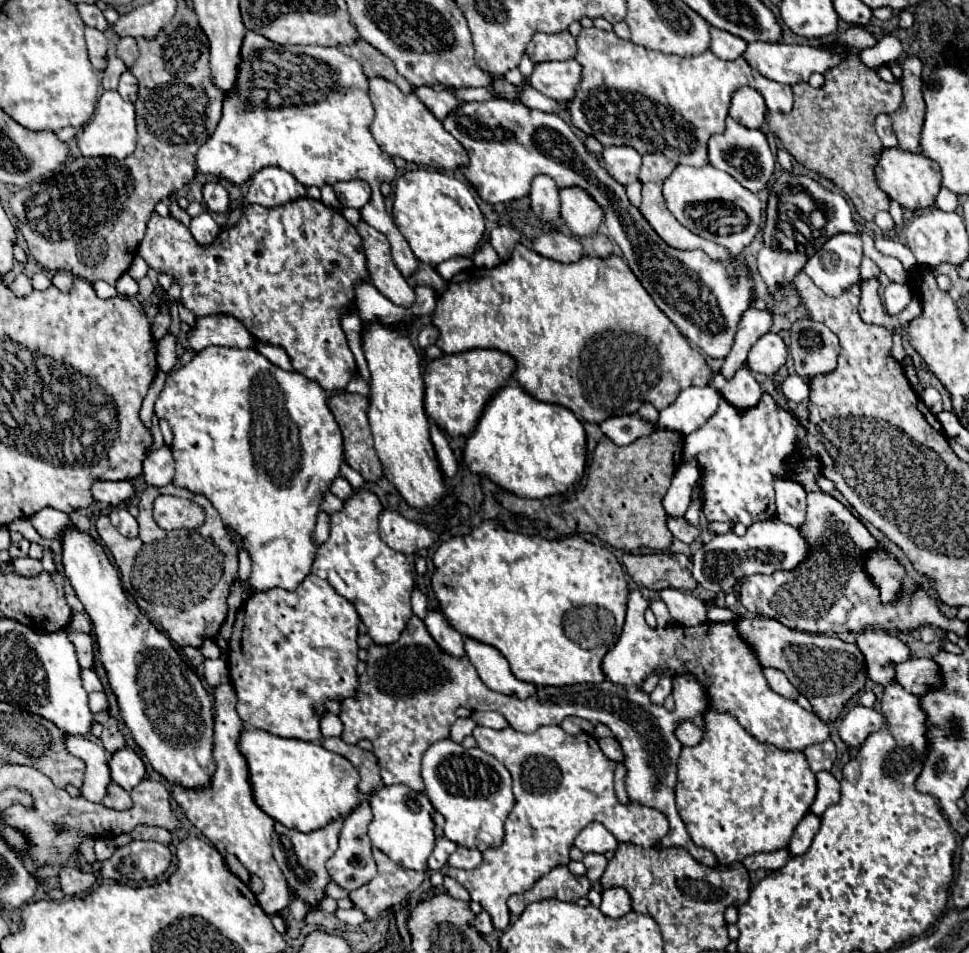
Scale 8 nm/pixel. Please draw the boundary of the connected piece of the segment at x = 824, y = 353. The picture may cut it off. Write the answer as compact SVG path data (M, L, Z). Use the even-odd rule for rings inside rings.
M797 319L789 331L789 351L797 375L813 377L837 367L839 339L823 323Z

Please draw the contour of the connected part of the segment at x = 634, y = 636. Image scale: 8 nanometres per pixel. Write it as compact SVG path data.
M629 589L627 619L617 645L603 659L603 673L617 685L643 685L653 669L669 671L671 675L693 673L705 687L717 711L729 711L737 721L759 741L773 743L779 749L803 751L809 745L829 739L829 727L815 713L805 711L795 701L773 693L761 673L757 657L749 645L737 635L733 623L703 623L699 627L669 625L667 629L647 627L643 615L649 599L639 589Z

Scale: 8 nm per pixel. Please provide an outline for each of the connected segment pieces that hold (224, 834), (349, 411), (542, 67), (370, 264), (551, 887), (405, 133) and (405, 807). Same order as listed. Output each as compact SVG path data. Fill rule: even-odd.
M221 683L219 687L215 687L215 703L217 703L217 715L215 715L213 757L217 763L217 771L211 779L211 787L203 791L187 791L181 785L173 785L173 797L179 803L179 807L185 811L187 819L219 851L235 855L251 875L263 879L263 891L257 895L257 901L265 913L279 913L289 905L291 893L271 851L271 835L273 835L275 819L263 813L253 801L247 761L237 749L237 737L243 729L243 721L235 711L235 691L229 683Z
M337 393L337 395L329 397L329 409L331 409L333 417L337 419L341 433L343 433L345 461L355 471L359 471L365 481L379 481L383 475L383 467L381 467L381 461L373 449L373 435L371 435L369 423L367 423L367 407L369 407L367 397L361 397L357 393Z
M575 59L567 61L543 61L535 63L531 77L527 79L537 91L555 101L571 101L579 83L581 67Z
M365 221L357 225L357 231L363 237L363 249L367 257L367 269L369 269L371 283L377 285L377 289L395 305L411 307L411 303L415 301L415 291L411 289L407 279L401 275L401 271L393 263L387 237L375 231Z
M565 865L553 867L547 875L543 875L531 889L527 889L521 895L511 895L507 905L513 915L521 915L523 907L527 907L533 901L543 901L557 897L559 901L575 903L577 899L585 897L591 889L591 883L587 877L573 875Z
M371 77L369 79L369 97L375 109L375 117L371 121L371 135L375 137L377 145L393 155L403 157L405 161L435 167L435 169L451 169L455 171L459 165L467 163L467 151L443 129L441 121L437 121L431 111L413 95L401 93L401 89L383 79Z
M389 785L379 787L371 795L371 809L373 809L373 821L369 823L369 839L373 847L381 849L385 855L389 855L395 863L401 863L407 869L413 871L425 871L427 869L427 857L431 855L435 847L435 824L433 821L433 805L425 793L413 791L405 785Z

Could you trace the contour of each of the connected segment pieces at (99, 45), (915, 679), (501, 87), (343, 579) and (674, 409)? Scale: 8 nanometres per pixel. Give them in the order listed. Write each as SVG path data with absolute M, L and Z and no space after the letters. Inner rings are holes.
M85 27L85 41L87 41L87 49L89 49L89 59L93 63L95 69L105 69L107 65L107 39L103 35L103 31L95 29L95 27Z
M907 659L893 669L895 681L913 695L923 695L931 685L941 685L937 665L931 659Z
M493 79L491 81L491 85L493 85L493 89L501 95L501 97L505 97L505 99L515 99L515 93L517 93L517 87L515 85L511 85L511 83L507 83L505 79Z
M371 491L353 493L345 501L345 507L331 515L329 539L317 547L311 573L321 577L321 579L327 579L339 595L343 595L347 601L353 603L361 621L367 625L367 631L369 631L373 643L389 645L389 643L395 643L399 639L407 621L413 617L411 591L413 591L415 581L413 581L413 573L411 573L411 565L409 565L407 557L395 549L391 549L389 545L385 545L379 537L379 519L377 517L379 517L381 509L383 507L381 507L377 495L373 495Z
M687 387L675 403L659 411L659 427L673 429L683 435L699 429L719 407L719 391L705 387Z

